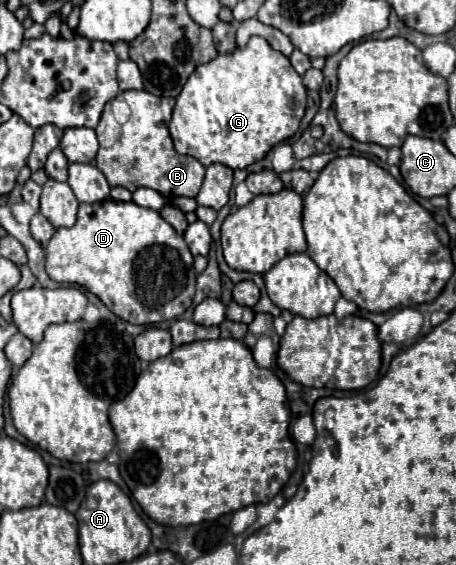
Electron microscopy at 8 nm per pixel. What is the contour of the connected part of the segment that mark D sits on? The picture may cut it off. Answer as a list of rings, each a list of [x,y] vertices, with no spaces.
[[[107,199],[91,205],[81,203],[77,223],[69,229],[57,229],[45,253],[45,269],[53,281],[65,285],[79,285],[95,293],[111,313],[133,325],[157,325],[161,321],[177,319],[193,303],[195,271],[193,255],[185,239],[177,235],[177,231],[167,221],[163,221],[157,211],[139,207],[133,201],[121,203]]]

